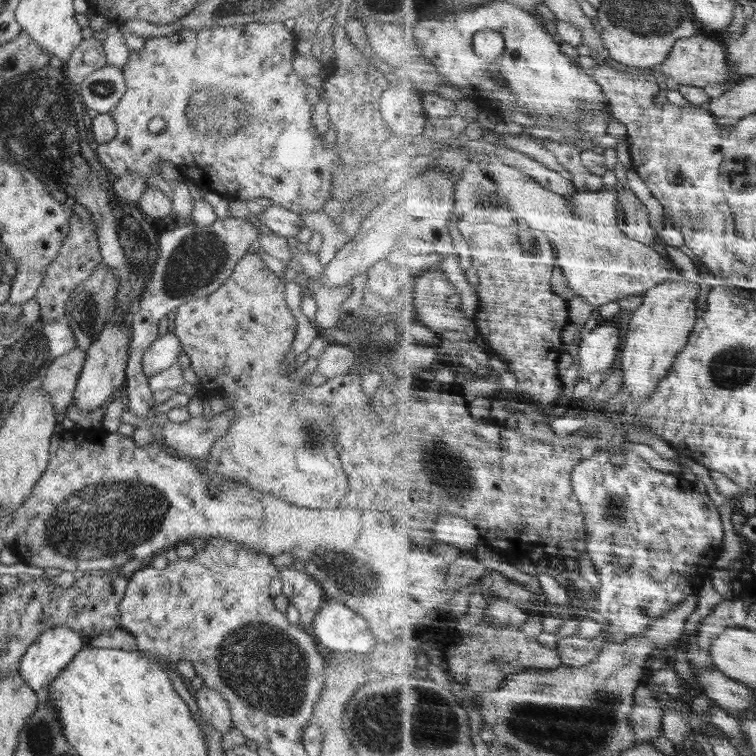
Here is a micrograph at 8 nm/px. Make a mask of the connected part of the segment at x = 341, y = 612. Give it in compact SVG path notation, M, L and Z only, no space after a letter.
M329 597L316 612L308 630L326 654L370 653L378 643L363 616Z

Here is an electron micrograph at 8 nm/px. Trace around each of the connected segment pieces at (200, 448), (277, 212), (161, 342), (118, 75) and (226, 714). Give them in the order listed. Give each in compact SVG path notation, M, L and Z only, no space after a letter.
M227 409L210 419L200 416L191 417L185 423L165 422L160 442L181 459L206 459L212 444L228 432L232 416L234 411Z
M266 203L265 211L255 217L259 224L266 225L274 234L294 241L300 229L304 228L304 223L297 212L292 212L272 204Z
M173 332L160 336L155 342L152 342L148 350L144 352L142 358L142 369L147 377L158 374L159 371L170 368L178 362L178 356L184 354L184 347Z
M106 65L94 70L79 84L79 93L87 109L110 113L126 92L123 69Z
M203 686L196 692L195 697L196 704L207 723L223 735L231 730L233 721L229 703L220 692Z

